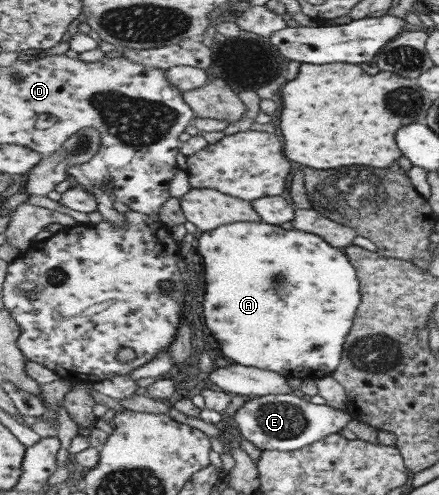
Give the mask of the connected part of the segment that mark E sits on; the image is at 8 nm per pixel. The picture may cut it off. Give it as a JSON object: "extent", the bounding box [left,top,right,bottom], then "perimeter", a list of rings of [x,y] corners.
{"extent":[236,394,352,451],"perimeter":[[[296,394],[249,397],[244,405],[236,410],[236,423],[242,429],[243,437],[261,450],[272,451],[296,451],[310,446],[328,438],[328,435],[342,431],[352,420],[347,411],[310,403],[308,398]]]}

